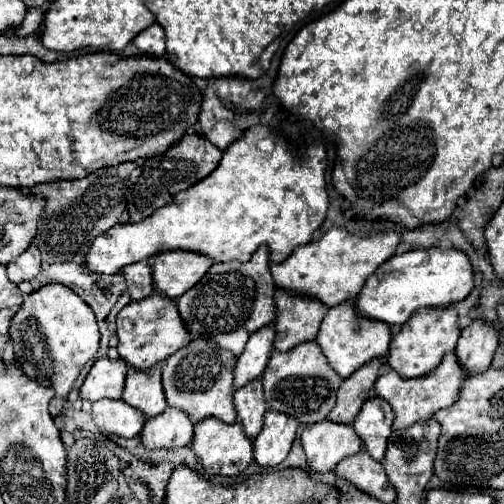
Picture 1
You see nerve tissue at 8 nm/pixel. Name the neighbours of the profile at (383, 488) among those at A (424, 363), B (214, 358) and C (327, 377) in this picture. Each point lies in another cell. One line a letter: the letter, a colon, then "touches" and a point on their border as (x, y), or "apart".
A: apart
B: apart
C: apart

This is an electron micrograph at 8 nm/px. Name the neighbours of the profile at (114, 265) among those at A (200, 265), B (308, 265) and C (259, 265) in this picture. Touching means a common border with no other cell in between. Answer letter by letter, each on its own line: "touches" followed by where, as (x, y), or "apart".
A: touches (187, 251)
B: touches (291, 252)
C: touches (250, 255)

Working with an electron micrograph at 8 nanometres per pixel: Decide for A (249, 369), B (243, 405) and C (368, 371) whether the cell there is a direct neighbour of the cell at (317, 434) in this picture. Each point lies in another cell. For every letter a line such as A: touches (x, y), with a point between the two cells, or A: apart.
A: apart
B: apart
C: touches (339, 422)

